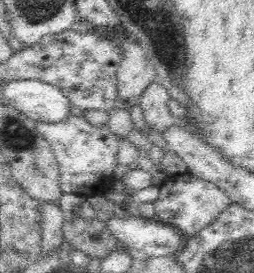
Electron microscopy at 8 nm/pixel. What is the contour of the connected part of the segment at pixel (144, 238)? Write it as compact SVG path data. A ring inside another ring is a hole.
M114 215L106 222L106 226L120 244L152 257L175 256L188 238L174 226L140 215L123 218Z

